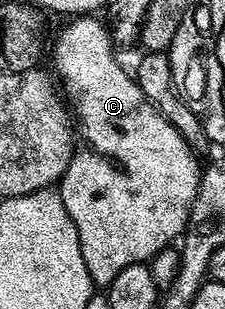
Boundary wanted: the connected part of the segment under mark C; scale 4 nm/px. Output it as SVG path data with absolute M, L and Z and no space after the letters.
M77 16L70 22L73 23L57 38L57 68L73 97L71 104L79 119L79 138L82 143L85 141L85 147L82 145L74 153L59 181L59 193L63 208L67 208L79 232L83 264L87 264L93 285L105 288L123 268L136 262L148 263L160 250L184 235L203 170L200 165L197 167L198 155L193 147L146 100L137 87L136 77L117 63L106 23L102 19L101 23L97 16Z

